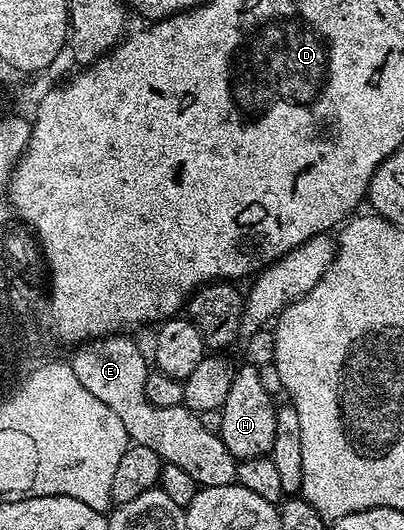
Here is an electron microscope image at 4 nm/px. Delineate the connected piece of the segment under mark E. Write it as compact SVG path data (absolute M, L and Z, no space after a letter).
M119 333L89 340L73 349L76 351L70 357L70 365L82 388L98 396L106 408L116 413L118 420L122 420L122 428L126 428L129 439L135 445L150 448L164 464L183 468L189 476L194 476L197 487L233 485L238 460L230 448L226 448L217 431L204 427L197 411L185 405L158 408L148 402L146 380L150 362L145 351L143 354L128 338L131 337Z

